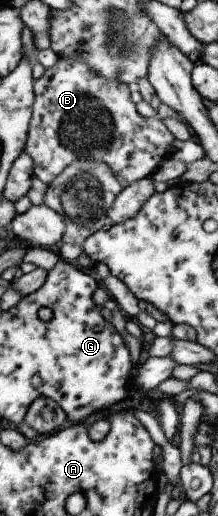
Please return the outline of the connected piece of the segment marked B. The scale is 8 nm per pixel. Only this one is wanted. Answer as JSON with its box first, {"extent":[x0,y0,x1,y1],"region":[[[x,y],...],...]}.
{"extent":[24,58,175,187],"region":[[[58,58],[58,62],[46,68],[44,74],[35,80],[33,85],[35,102],[28,139],[24,151],[31,156],[34,177],[47,185],[52,184],[64,172],[65,168],[76,160],[96,160],[100,164],[108,164],[113,176],[120,182],[120,186],[128,187],[138,180],[151,178],[152,172],[158,165],[169,159],[168,148],[175,137],[158,118],[144,118],[138,114],[134,102],[131,100],[132,88],[120,84],[118,80],[108,80],[100,76],[94,68],[90,68],[84,60],[70,60]]]}

